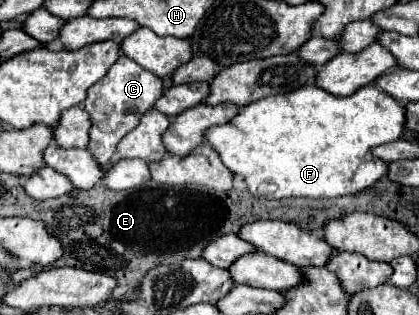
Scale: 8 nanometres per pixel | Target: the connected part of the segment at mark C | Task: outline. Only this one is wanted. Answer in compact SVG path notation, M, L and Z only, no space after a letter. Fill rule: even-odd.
M120 56L114 66L110 66L108 74L104 76L104 82L92 86L88 90L88 98L84 100L84 108L88 114L92 114L92 130L90 130L90 146L94 158L100 160L102 166L108 166L118 142L138 126L142 114L154 108L154 102L164 94L164 84L162 78L156 74L140 68L134 60Z

